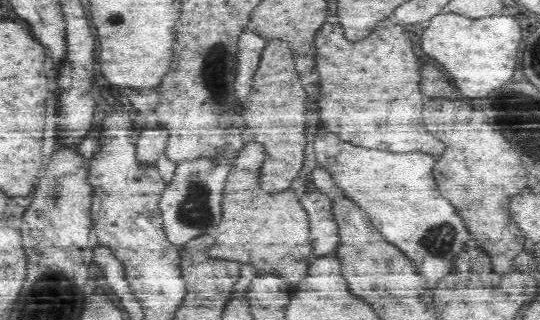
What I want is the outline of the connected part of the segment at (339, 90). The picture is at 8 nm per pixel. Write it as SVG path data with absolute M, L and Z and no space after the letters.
M392 17L379 19L375 25L380 27L380 29L375 28L371 31L370 35L360 39L360 41L348 41L344 37L344 27L338 25L338 23L324 23L318 33L316 33L316 47L318 47L318 53L316 53L316 69L320 73L320 99L318 99L318 107L320 107L320 113L322 113L322 121L324 123L330 123L326 125L330 131L338 133L340 139L344 141L350 141L354 145L362 145L362 147L376 147L376 149L386 149L386 151L428 151L428 153L436 153L440 155L440 151L444 151L444 145L442 141L428 133L426 127L424 127L424 119L422 119L422 93L418 89L418 59L416 59L416 47L412 47L412 35L408 35L407 27L400 27L401 24L398 24Z

